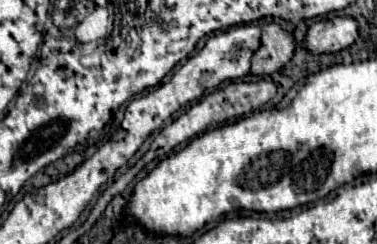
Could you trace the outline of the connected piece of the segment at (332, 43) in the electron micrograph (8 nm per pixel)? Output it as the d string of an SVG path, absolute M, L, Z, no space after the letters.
M334 16L320 20L308 28L306 44L310 52L338 52L358 38L358 22L352 16Z

